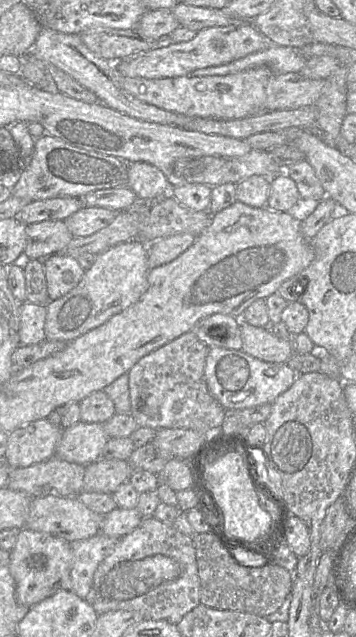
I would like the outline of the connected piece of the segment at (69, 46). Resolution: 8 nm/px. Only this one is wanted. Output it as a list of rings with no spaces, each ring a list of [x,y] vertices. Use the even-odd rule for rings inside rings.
[[[42,28],[32,48],[32,54],[37,59],[60,68],[82,86],[94,92],[101,103],[123,114],[149,122],[178,127],[188,126],[190,116],[148,104],[128,93],[123,87],[123,76],[117,70],[115,62],[106,60],[88,49],[82,42],[80,35],[65,34]]]

